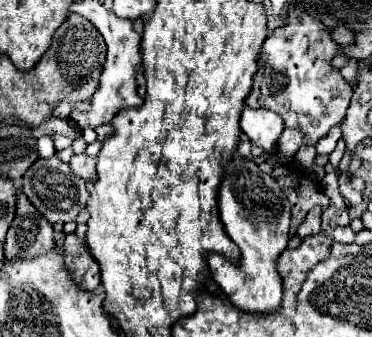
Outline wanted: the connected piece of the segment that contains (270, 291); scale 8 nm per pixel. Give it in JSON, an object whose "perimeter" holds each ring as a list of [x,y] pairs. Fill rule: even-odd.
{"perimeter":[[[235,156],[231,160],[231,164],[227,166],[225,178],[219,188],[219,216],[225,226],[225,232],[239,246],[241,260],[239,260],[239,264],[233,264],[227,258],[223,258],[221,254],[209,254],[211,278],[229,296],[233,306],[239,308],[241,312],[247,312],[247,314],[275,314],[275,312],[279,312],[281,304],[283,304],[283,278],[277,272],[277,260],[289,242],[289,220],[291,220],[289,200],[285,198],[285,194],[281,192],[277,182],[269,174],[263,174],[255,162]]]}

